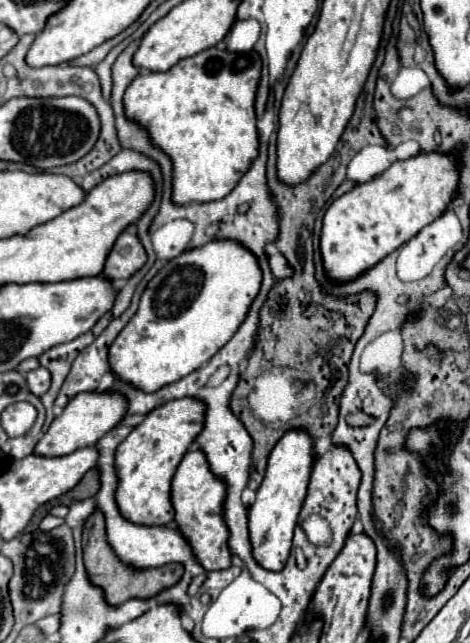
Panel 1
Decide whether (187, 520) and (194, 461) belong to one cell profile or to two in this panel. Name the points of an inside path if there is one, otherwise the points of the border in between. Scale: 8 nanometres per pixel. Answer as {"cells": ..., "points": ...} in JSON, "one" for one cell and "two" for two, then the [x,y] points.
{"cells":"one","points":[[177,502]]}

